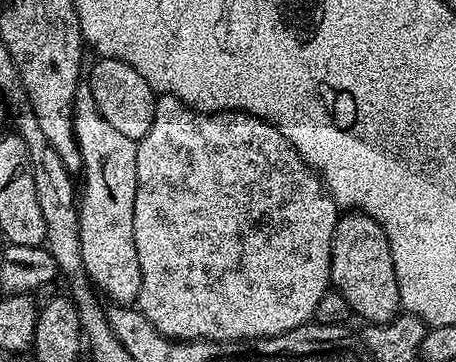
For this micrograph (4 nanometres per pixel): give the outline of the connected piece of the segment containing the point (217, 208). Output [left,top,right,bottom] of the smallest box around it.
[133,94,340,342]

